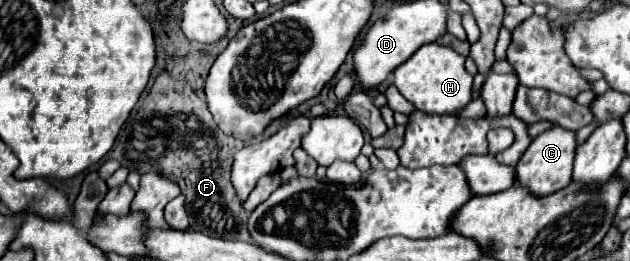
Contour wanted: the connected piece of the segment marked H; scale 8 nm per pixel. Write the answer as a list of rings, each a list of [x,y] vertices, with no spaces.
[[[426,43],[406,63],[394,69],[394,87],[422,113],[454,115],[472,99],[472,75],[464,69],[464,57],[454,49]]]

